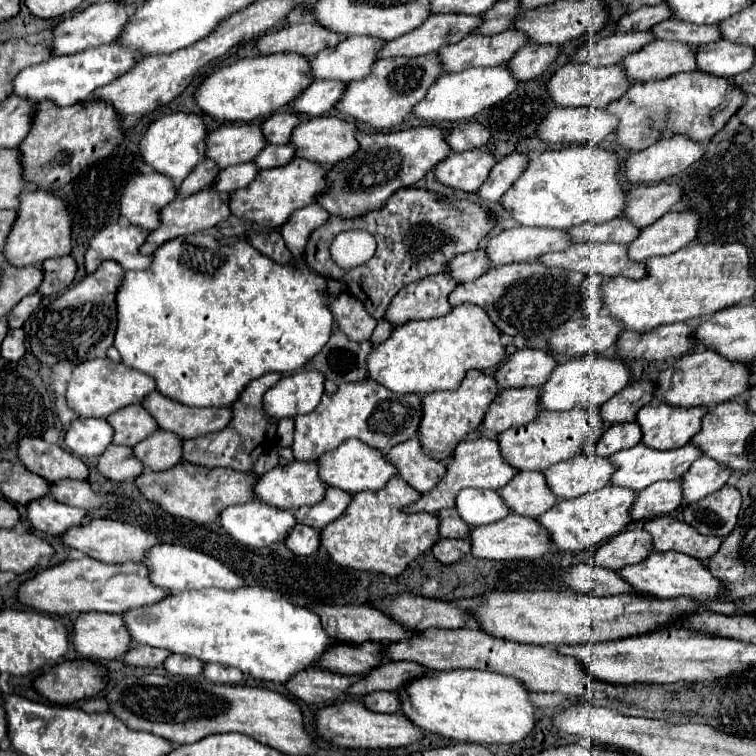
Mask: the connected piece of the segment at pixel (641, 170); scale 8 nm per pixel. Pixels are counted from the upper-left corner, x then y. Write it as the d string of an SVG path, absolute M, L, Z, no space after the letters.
M672 136L652 148L630 154L624 164L624 178L630 184L656 184L684 172L702 154L704 148L698 142L686 136Z

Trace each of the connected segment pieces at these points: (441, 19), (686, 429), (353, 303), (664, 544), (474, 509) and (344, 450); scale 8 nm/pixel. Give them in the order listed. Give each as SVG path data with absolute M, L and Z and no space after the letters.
M444 14L444 16L428 16L424 24L402 34L390 42L384 42L384 48L376 54L378 58L394 58L394 56L422 56L436 52L440 46L456 44L464 36L472 32L478 24L478 16L462 16L462 14Z
M648 404L636 414L642 430L642 444L652 450L674 450L688 444L700 430L700 418L708 408L674 408Z
M326 294L326 304L330 308L330 312L334 314L338 328L342 334L346 334L352 342L366 342L370 340L378 320L372 318L364 306L350 294L340 294L338 298Z
M658 516L654 520L648 520L644 528L652 534L656 552L676 550L698 560L708 560L722 544L718 536L702 536L692 526L672 516Z
M476 488L460 490L454 508L470 528L496 522L510 514L496 490L476 490Z
M348 438L338 448L320 454L320 458L316 462L318 462L320 480L324 484L336 486L336 488L340 488L340 490L344 490L348 494L380 488L396 474L396 470L392 470L392 464L388 464L388 460L380 452L368 448L364 442L360 442L356 438Z

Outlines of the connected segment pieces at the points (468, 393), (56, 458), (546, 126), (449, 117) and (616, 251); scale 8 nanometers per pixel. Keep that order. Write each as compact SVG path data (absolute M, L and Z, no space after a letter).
M468 370L458 390L422 396L422 420L418 426L418 438L424 454L446 462L448 456L452 456L452 448L456 448L456 444L464 440L468 432L474 432L480 426L482 416L496 394L498 386L492 376L486 376L480 370Z
M42 438L18 440L18 460L30 472L44 476L48 482L62 478L88 478L88 466L78 456L62 450L58 444L48 444Z
M554 108L536 128L546 144L598 144L616 128L616 118L604 110Z
M504 66L494 68L468 68L456 74L440 74L436 82L428 88L424 100L420 100L412 108L412 116L426 122L462 122L482 112L484 108L504 100L510 92L514 92L518 82Z
M572 244L562 252L550 252L538 258L548 268L562 268L568 272L582 272L584 276L600 274L604 278L644 276L644 264L632 262L626 256L624 244Z

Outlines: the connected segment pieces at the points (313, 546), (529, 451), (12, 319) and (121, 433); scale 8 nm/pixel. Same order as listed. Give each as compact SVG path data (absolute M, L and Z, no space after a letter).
M296 524L290 534L286 536L284 544L286 548L296 554L296 556L308 556L308 554L314 554L320 546L320 538L318 538L318 530L310 528L310 526L304 526L304 524Z
M568 410L568 412L540 412L536 416L536 420L532 420L526 426L520 428L512 428L506 430L498 436L498 444L500 444L500 452L502 458L514 466L516 470L532 470L532 472L544 472L546 468L568 460L576 454L580 454L584 442L588 442L590 434L592 440L596 442L600 438L604 420L600 420L598 412L590 412L590 410Z
M30 294L26 298L22 298L22 302L18 302L12 312L6 316L6 322L10 328L22 328L22 324L26 322L26 318L36 310L36 306L42 302L42 298L38 294Z
M130 404L120 412L114 412L106 418L106 422L114 428L112 444L126 440L124 446L138 444L134 440L144 440L158 428L154 418L140 404Z

